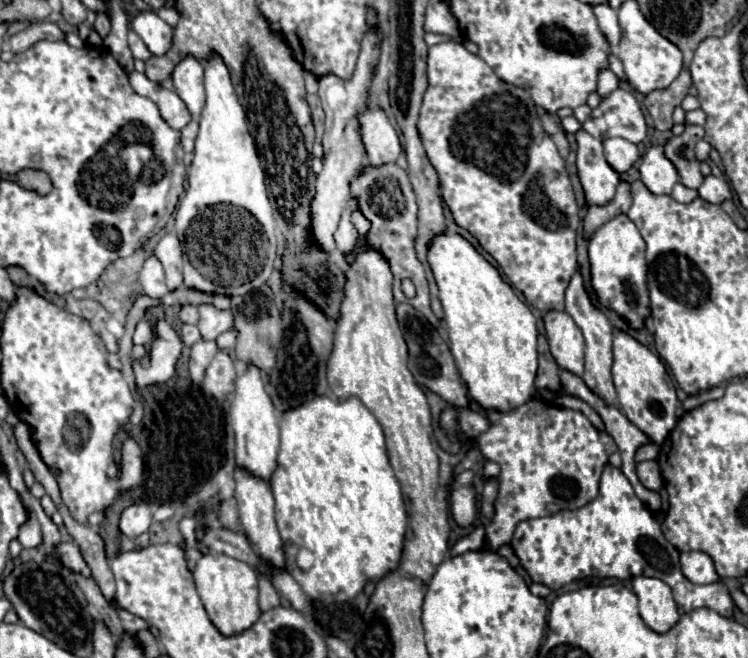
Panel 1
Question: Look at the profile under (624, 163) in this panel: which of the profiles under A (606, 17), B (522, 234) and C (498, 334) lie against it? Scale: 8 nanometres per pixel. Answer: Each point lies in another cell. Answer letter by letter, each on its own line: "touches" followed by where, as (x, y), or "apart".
A: apart
B: apart
C: apart

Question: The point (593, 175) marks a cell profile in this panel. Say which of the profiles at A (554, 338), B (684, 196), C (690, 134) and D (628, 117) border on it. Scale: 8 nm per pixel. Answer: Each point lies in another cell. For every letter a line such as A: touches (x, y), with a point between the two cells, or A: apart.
A: apart
B: apart
C: apart
D: touches (591, 134)

